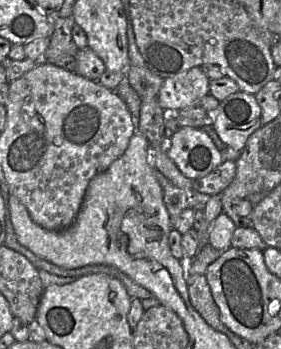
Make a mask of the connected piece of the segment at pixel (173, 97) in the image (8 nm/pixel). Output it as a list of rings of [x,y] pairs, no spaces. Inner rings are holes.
[[[193,67],[163,80],[158,101],[164,111],[178,112],[209,94],[209,79],[200,67]]]

